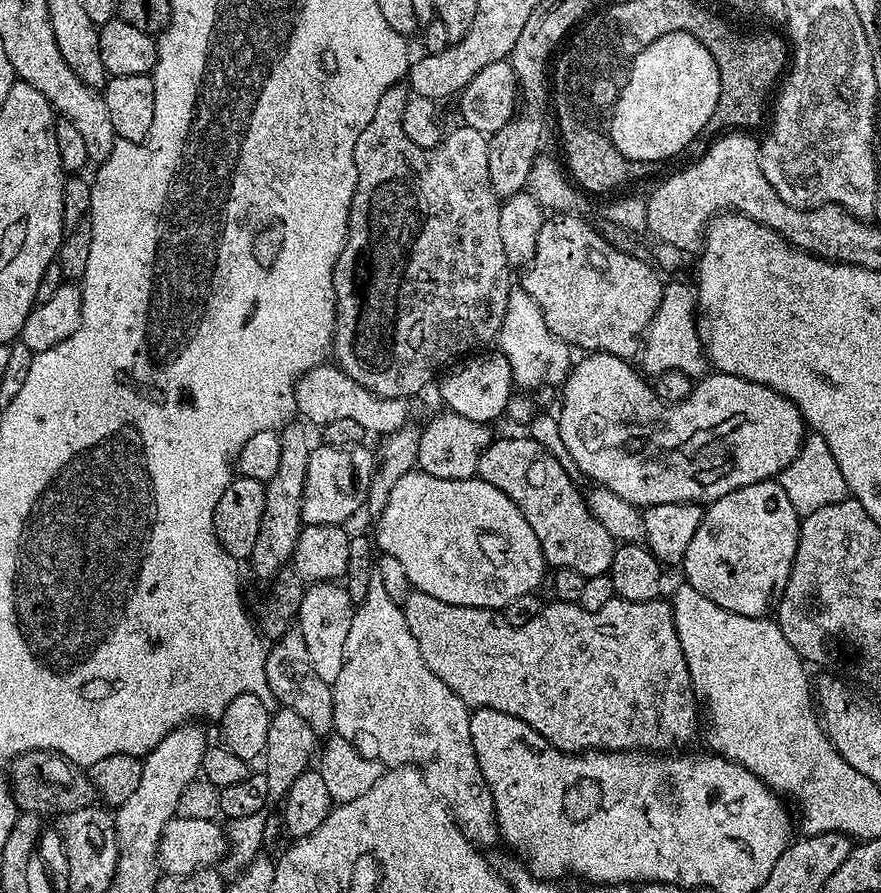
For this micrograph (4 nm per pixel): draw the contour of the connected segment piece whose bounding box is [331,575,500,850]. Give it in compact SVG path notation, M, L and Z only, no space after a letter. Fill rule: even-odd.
M372 575L370 578L370 590L366 590L366 598L362 598L362 602L355 605L350 622L350 634L346 637L346 650L342 653L342 674L338 674L338 678L331 686L332 701L334 702L332 727L336 734L344 738L346 742L350 742L367 759L378 760L383 765L393 768L405 766L417 768L426 778L430 790L434 790L437 798L448 807L452 819L460 827L464 837L472 841L473 844L487 850L500 840L500 830L496 826L496 807L494 806L492 791L478 766L478 758L474 754L474 742L470 738L470 709L467 704L462 702L462 698L458 698L458 694L454 694L454 690L450 690L450 686L446 686L446 682L442 682L442 678L438 678L438 674L434 674L430 670L430 666L426 666L426 662L422 658L422 650L418 650L418 642L414 642L414 634L410 634L410 626L406 626L403 607L394 598L390 598L390 594L386 594L386 590L382 586L382 578L378 578L376 575Z

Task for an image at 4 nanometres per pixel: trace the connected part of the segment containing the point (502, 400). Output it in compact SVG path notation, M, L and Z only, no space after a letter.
M480 350L475 354L469 355L461 368L453 367L448 377L444 381L441 379L440 396L444 399L443 407L447 411L458 414L462 418L470 418L470 422L478 422L479 424L491 425L492 420L501 419L507 410L507 404L510 402L514 395L514 383L512 379L511 364L507 361L506 357L499 350Z

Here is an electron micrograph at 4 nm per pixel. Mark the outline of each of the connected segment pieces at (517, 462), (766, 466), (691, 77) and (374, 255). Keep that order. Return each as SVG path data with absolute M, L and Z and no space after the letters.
M512 436L509 440L493 439L488 449L478 458L476 476L479 479L490 482L490 486L498 486L502 494L506 494L522 510L526 522L530 522L530 530L538 538L542 546L545 565L553 569L569 568L578 570L583 576L602 576L612 567L612 559L618 547L617 541L612 539L611 534L594 518L592 511L588 509L585 493L576 489L572 476L560 465L560 460L552 452L547 452L536 440L528 436Z
M594 352L585 355L583 358L585 360L577 359L575 361L574 367L562 385L562 395L558 400L560 440L564 443L569 458L593 480L591 482L593 485L609 488L611 492L618 494L618 498L635 504L641 510L652 504L698 504L707 506L712 501L722 498L728 492L738 490L742 486L750 486L754 482L779 477L783 469L794 462L795 456L799 454L800 448L804 444L806 425L804 416L798 410L798 406L794 406L794 402L790 402L790 398L786 398L772 388L762 386L758 382L741 380L737 376L731 376L725 372L713 371L711 374L695 381L691 394L685 400L677 404L667 404L662 402L662 398L656 396L656 391L653 390L651 383L639 371L636 373L628 365L631 363L625 357L615 356L609 352Z
M667 32L634 58L629 80L612 109L610 137L612 145L628 160L668 160L676 156L708 123L713 123L720 107L720 66L707 43L692 32Z
M403 83L388 88L386 94L382 94L382 102L378 102L378 110L374 112L374 118L370 118L370 126L366 126L366 130L358 134L358 142L354 146L356 189L348 215L348 237L342 254L338 254L338 262L332 275L336 291L336 329L332 335L331 351L334 353L335 363L347 376L354 378L358 386L366 386L366 390L379 396L399 400L412 398L415 392L422 391L432 379L435 381L436 371L443 364L451 365L453 363L451 360L455 356L463 357L465 354L475 353L491 345L497 339L503 316L508 308L508 296L514 289L513 269L508 263L506 250L502 246L502 234L498 231L501 201L490 186L489 137L473 128L459 126L460 128L454 129L449 136L447 133L438 146L433 148L414 146L414 142L406 138L406 130L402 130L402 114L406 110L408 99L410 99L410 92Z

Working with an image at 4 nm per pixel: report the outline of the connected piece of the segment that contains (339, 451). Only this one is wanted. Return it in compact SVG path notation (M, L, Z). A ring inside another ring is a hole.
M364 446L355 448L312 448L310 466L306 466L306 486L302 498L301 521L304 524L347 525L348 519L361 511L368 497L372 476L377 473L377 457Z

